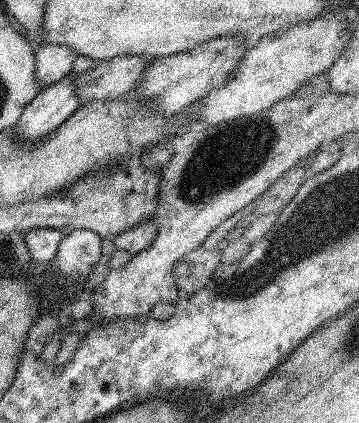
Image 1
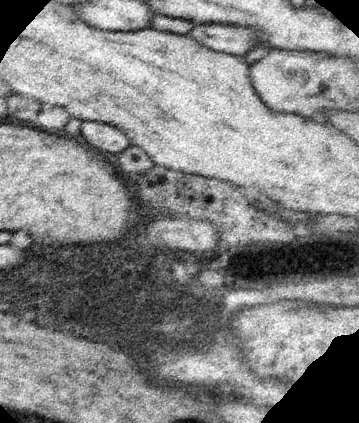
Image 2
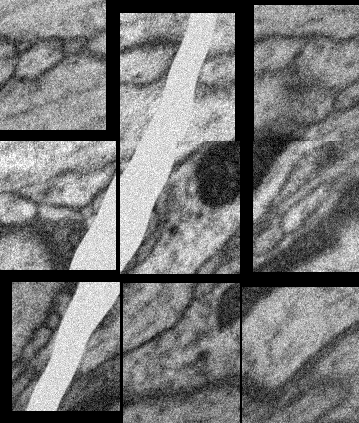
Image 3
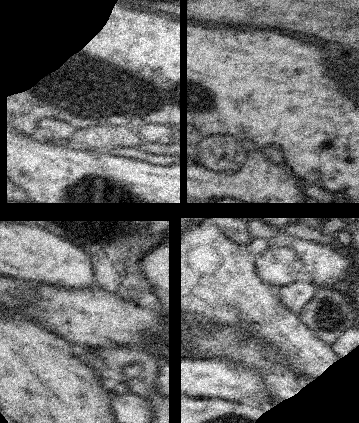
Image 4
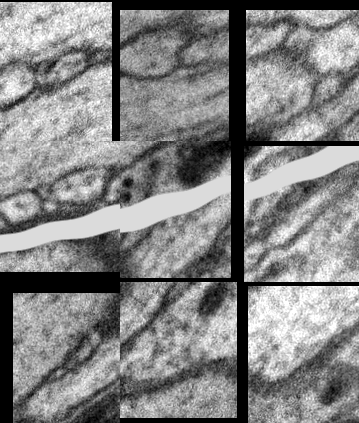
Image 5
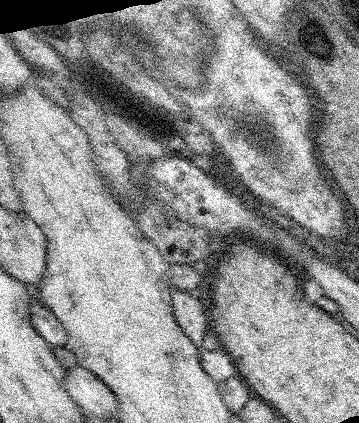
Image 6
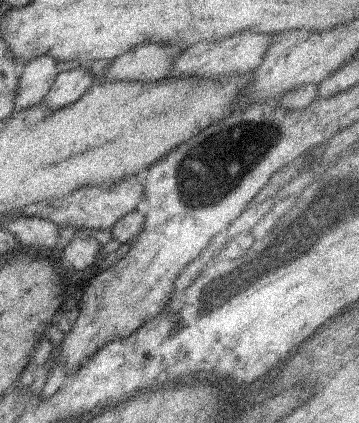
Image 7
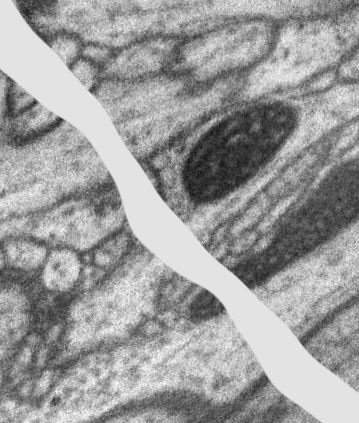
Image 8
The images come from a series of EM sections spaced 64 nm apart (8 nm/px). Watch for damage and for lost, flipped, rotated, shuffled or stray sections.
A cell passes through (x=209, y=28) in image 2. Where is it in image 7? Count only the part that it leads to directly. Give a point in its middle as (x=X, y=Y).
(x=71, y=85)

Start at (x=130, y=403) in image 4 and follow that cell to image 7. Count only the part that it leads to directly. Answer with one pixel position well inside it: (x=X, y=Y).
(x=36, y=78)

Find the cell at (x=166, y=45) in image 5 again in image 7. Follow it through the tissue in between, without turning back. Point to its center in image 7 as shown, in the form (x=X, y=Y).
(x=151, y=62)

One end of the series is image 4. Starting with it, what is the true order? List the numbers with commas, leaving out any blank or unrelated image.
4, 1, 8, 7, 3, 5, 6, 2

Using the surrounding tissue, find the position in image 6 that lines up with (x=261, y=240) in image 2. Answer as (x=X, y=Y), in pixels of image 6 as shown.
(x=135, y=138)

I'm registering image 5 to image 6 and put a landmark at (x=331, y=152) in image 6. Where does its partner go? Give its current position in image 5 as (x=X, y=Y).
(x=217, y=374)

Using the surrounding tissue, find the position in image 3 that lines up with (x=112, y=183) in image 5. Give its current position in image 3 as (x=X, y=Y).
(x=96, y=187)

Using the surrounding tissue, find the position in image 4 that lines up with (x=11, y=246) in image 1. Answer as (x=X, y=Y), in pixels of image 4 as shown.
(x=318, y=321)

